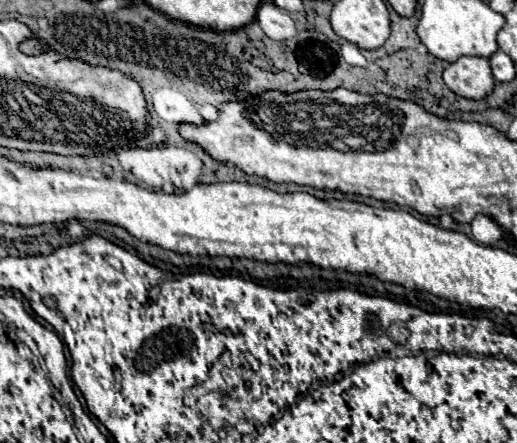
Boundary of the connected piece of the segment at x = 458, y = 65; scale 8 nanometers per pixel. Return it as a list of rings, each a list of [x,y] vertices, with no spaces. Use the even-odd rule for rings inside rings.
[[[462,56],[448,64],[444,70],[444,82],[454,94],[472,100],[482,100],[494,88],[494,76],[488,60],[474,56]]]

